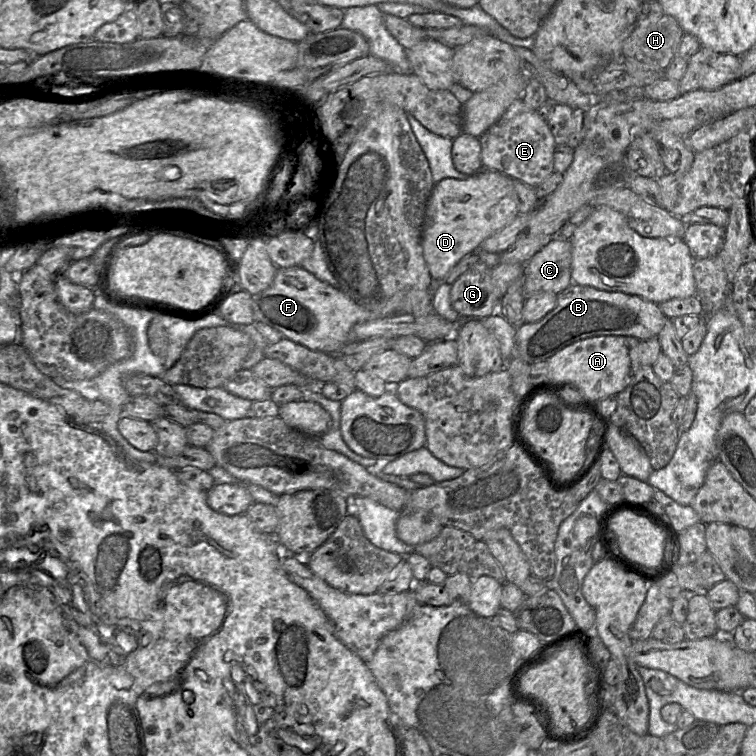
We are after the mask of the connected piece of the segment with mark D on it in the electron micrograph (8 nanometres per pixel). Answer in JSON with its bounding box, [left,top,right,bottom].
[422,170,519,282]

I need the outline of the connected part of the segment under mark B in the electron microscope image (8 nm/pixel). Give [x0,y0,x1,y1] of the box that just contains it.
[513,282,667,364]

